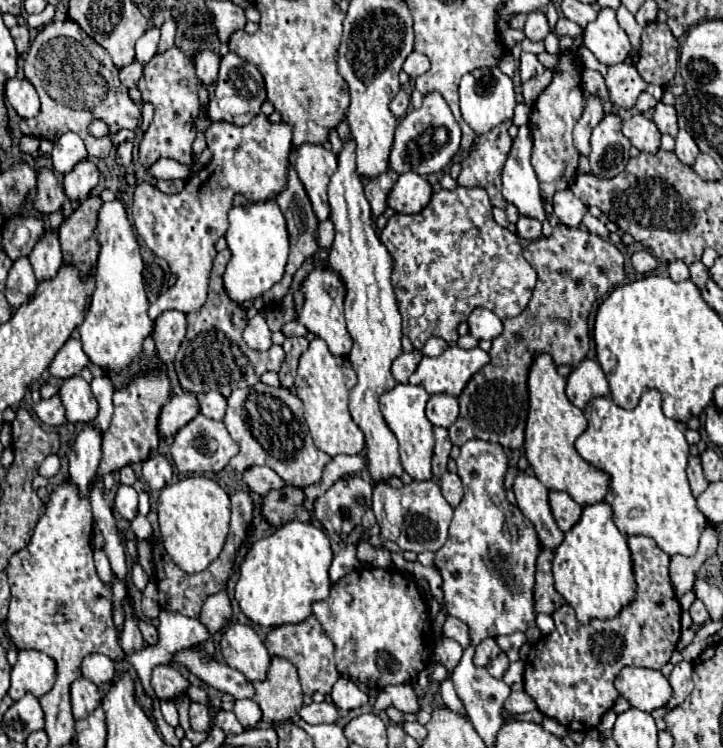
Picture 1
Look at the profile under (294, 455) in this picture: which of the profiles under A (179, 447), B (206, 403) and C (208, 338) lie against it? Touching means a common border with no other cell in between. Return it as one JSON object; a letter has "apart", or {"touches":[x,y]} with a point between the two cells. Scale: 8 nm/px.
{"A":{"touches":[233,439]},"B":{"touches":[225,409]},"C":{"touches":[236,388]}}

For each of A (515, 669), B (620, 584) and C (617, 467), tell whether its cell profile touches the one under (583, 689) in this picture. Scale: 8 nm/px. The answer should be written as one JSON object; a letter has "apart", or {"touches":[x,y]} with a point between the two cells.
{"A":{"touches":[523,671]},"B":{"touches":[624,607]},"C":{"touches":[654,540]}}

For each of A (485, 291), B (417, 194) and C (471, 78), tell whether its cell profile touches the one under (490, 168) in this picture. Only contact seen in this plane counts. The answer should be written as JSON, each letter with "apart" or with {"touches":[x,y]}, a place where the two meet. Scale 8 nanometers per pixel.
{"A":{"touches":[479,187]},"B":"apart","C":{"touches":[493,127]}}

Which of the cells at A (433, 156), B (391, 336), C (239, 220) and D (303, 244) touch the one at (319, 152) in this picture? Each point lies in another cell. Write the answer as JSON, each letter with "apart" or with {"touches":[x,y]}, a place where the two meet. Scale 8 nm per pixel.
{"A":"apart","B":{"touches":[327,188]},"C":"apart","D":{"touches":[305,191]}}

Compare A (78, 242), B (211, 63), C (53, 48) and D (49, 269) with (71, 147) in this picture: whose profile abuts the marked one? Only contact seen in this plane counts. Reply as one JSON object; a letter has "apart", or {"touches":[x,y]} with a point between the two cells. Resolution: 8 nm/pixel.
{"A":"apart","B":"apart","C":{"touches":[79,137]},"D":"apart"}

